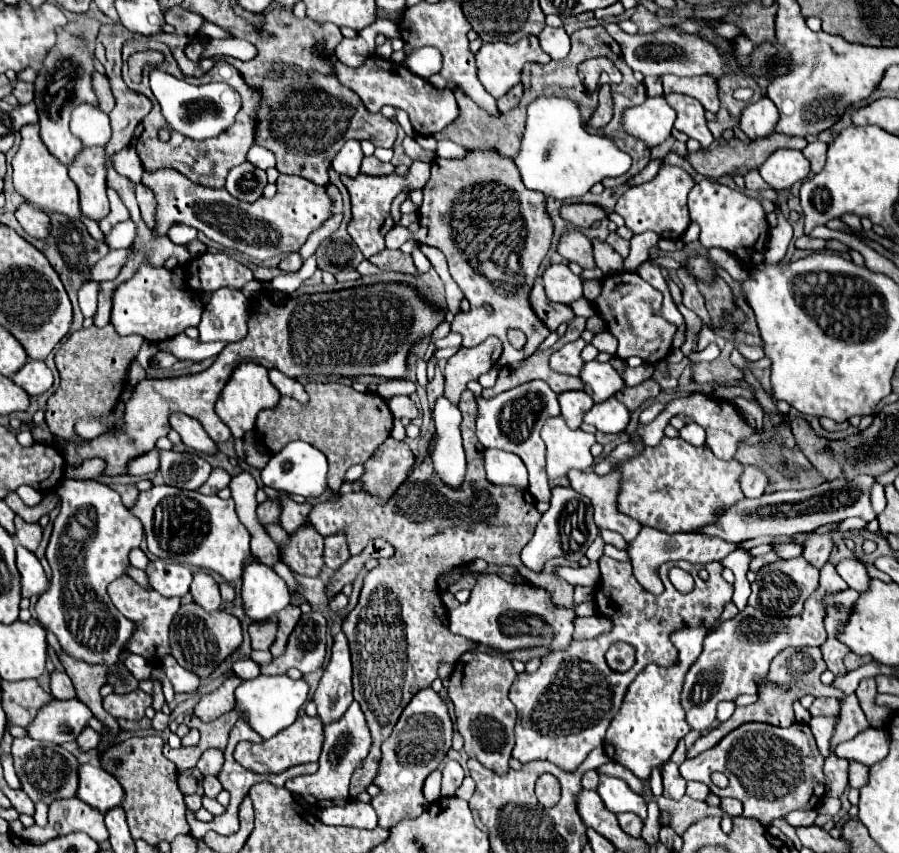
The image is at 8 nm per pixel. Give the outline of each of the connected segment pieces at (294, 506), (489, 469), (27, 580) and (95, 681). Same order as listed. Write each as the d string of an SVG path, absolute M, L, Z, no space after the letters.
M264 487L266 495L272 499L280 499L282 501L282 527L288 531L288 533L296 533L300 527L306 527L310 525L310 509L312 505L310 503L296 503L292 499L288 499L286 495L280 495L278 491L270 489L270 487Z
M486 449L484 461L486 461L486 477L490 483L528 489L526 465L518 455L498 449Z
M18 545L16 563L18 563L18 571L22 575L22 595L24 597L42 595L50 587L48 575L44 573L38 557L30 549L24 549L22 545Z
M66 653L60 655L60 661L66 669L66 673L70 675L78 699L84 701L86 705L90 705L92 713L96 719L104 721L110 729L110 739L114 739L114 735L120 731L118 729L118 721L114 717L110 717L104 709L102 709L102 697L100 697L100 687L106 683L106 677L102 673L102 669L94 669L92 665L86 665L84 661L74 661L72 657L68 657Z

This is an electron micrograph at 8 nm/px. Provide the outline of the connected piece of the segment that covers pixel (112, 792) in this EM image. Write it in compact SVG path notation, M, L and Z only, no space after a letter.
M86 763L80 769L80 785L78 785L78 799L88 803L90 807L106 813L114 807L120 807L124 801L122 785L106 773L98 763Z

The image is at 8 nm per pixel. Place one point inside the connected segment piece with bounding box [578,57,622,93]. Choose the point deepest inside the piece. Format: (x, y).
(590, 70)

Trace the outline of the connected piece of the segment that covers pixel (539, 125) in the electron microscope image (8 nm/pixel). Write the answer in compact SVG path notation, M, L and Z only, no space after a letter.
M540 97L528 105L528 123L520 153L514 159L528 189L542 191L546 197L570 199L584 195L604 177L618 177L630 169L630 157L610 139L586 131L578 107L560 97Z

